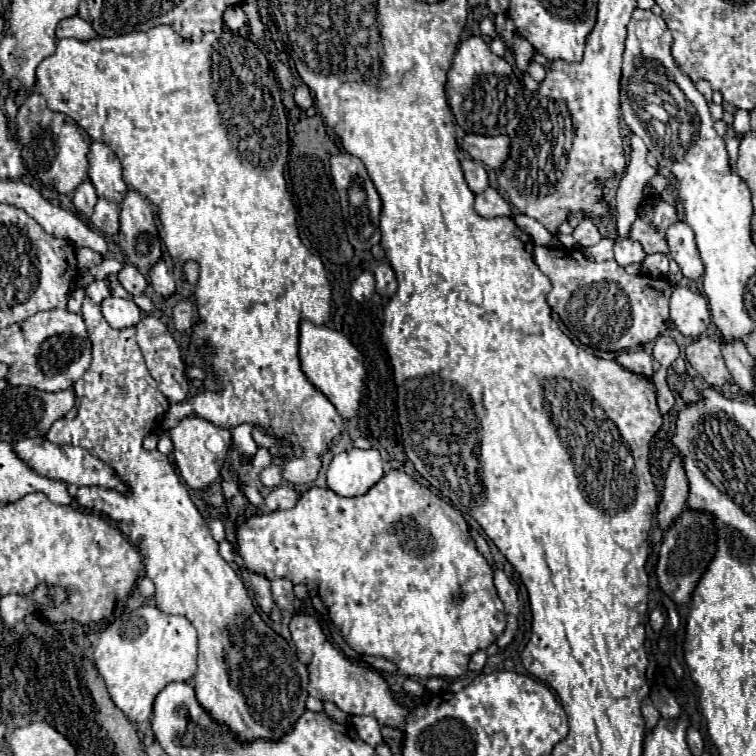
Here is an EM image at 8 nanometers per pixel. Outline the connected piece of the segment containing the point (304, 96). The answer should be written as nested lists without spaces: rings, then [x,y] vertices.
[[[298,86],[296,88],[296,92],[294,92],[294,102],[300,106],[300,108],[310,108],[312,104],[314,104],[314,100],[312,100],[312,94],[310,94],[310,90],[308,90],[308,86]]]

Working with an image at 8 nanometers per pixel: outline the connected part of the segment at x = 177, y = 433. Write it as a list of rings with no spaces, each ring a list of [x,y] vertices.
[[[184,418],[176,428],[170,430],[170,440],[174,444],[174,462],[192,490],[204,490],[208,488],[222,472],[224,464],[228,462],[228,452],[232,446],[232,434],[230,430],[224,430],[220,426],[214,426],[212,422],[204,418]]]

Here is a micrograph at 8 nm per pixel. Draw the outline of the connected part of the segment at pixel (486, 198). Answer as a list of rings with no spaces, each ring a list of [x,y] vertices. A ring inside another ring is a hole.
[[[486,188],[482,194],[476,194],[476,212],[484,218],[496,218],[496,216],[512,216],[510,204],[498,194],[496,188]]]

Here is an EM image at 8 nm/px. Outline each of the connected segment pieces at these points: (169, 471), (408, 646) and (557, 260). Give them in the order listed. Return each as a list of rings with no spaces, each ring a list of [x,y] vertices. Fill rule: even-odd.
[[[88,296],[82,302],[82,316],[92,340],[92,366],[74,384],[74,392],[80,402],[76,418],[56,420],[48,432],[50,442],[66,442],[88,450],[96,458],[110,464],[132,492],[130,496],[122,496],[104,488],[84,488],[76,494],[76,500],[84,508],[108,516],[118,524],[118,528],[134,546],[138,546],[140,554],[144,556],[146,576],[152,578],[156,586],[156,606],[166,614],[186,616],[198,630],[198,670],[194,676],[194,690],[200,706],[212,716],[212,720],[216,720],[216,724],[228,726],[240,744],[252,744],[254,740],[280,740],[280,736],[288,734],[292,730],[292,724],[296,724],[296,720],[306,712],[308,670],[304,664],[300,664],[288,642],[272,628],[268,628],[256,612],[237,571],[222,560],[218,542],[212,538],[204,516],[190,500],[190,494],[180,482],[168,456],[142,448],[146,426],[154,428],[170,404],[168,398],[158,390],[156,380],[152,380],[144,364],[140,346],[136,344],[136,328],[110,328],[98,304]]]
[[[390,470],[388,474],[382,476],[382,480],[372,486],[366,494],[356,496],[356,498],[344,498],[334,494],[330,488],[310,488],[304,492],[298,500],[298,504],[292,510],[276,510],[268,514],[250,514],[246,520],[238,520],[236,516],[236,540],[238,540],[238,550],[240,556],[244,558],[246,566],[254,570],[256,574],[266,576],[268,580],[274,578],[290,578],[294,584],[306,584],[310,590],[310,598],[314,608],[330,618],[342,632],[346,644],[356,650],[358,654],[368,654],[368,656],[382,656],[398,666],[398,674],[404,676],[418,676],[418,678],[430,678],[430,676],[440,676],[440,678],[458,678],[466,672],[468,660],[474,652],[488,648],[498,640],[498,636],[504,632],[506,626],[506,614],[504,614],[504,604],[500,602],[494,582],[492,582],[492,566],[486,562],[486,558],[476,550],[470,534],[468,534],[468,522],[464,516],[454,510],[444,498],[428,490],[426,486],[418,484],[414,478],[410,478],[406,472]],[[456,594],[464,594],[464,600],[460,604],[454,602]]]
[[[536,246],[534,262],[552,282],[550,308],[584,346],[602,352],[624,350],[652,342],[666,332],[672,282],[646,274],[632,276],[616,262],[592,262],[576,248]]]

